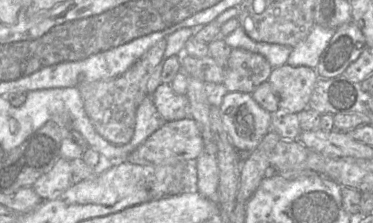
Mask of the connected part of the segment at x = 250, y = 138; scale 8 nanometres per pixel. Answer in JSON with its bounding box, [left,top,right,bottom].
[220,92,271,154]

